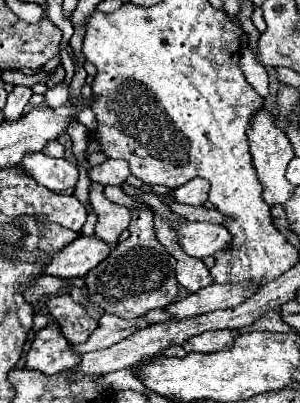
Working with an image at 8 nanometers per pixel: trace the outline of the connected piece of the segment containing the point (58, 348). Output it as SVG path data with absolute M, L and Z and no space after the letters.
M49 322L39 330L27 354L27 368L41 370L43 374L59 374L75 368L79 362L81 354L73 350L55 322Z

